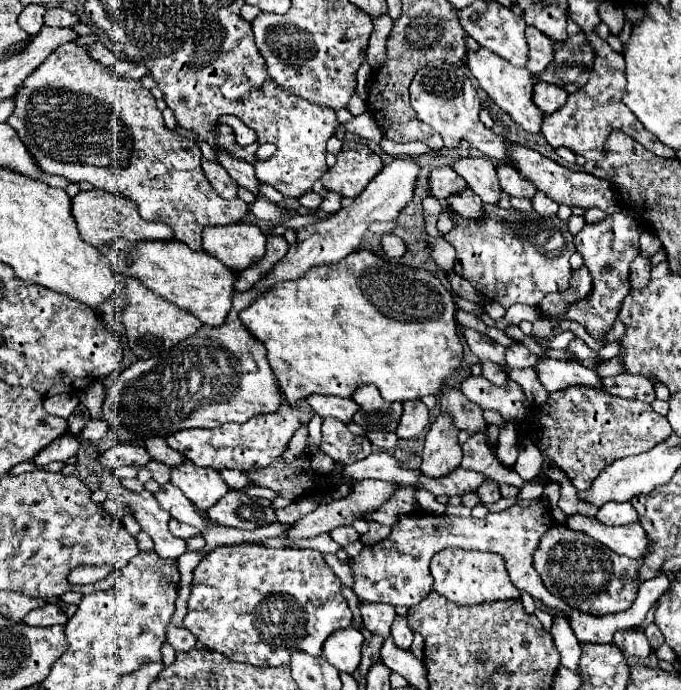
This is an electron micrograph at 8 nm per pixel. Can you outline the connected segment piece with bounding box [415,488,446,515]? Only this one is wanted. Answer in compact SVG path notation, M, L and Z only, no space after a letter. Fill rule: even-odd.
M418 489L415 493L415 498L425 512L434 515L445 513L446 505L437 502L436 497L426 489Z

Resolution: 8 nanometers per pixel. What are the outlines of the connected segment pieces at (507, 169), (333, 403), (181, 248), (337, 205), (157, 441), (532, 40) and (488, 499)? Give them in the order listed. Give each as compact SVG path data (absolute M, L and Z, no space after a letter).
M503 163L497 165L497 175L501 181L501 189L509 195L509 197L527 197L533 199L535 195L535 185L529 185L529 181L525 177L521 177L513 165Z
M313 395L307 399L307 403L313 407L313 411L317 415L325 417L335 417L339 421L343 421L345 425L349 425L353 421L353 415L359 411L359 405L351 399L343 399L343 397L323 397L323 395Z
M173 239L169 243L141 243L133 253L123 253L113 245L105 245L101 247L101 253L109 257L115 273L125 277L139 277L143 285L161 295L165 301L195 313L207 325L223 325L227 313L231 311L237 273L227 269L207 251L193 251L187 243Z
M327 191L327 193L323 195L323 203L319 205L319 209L325 211L325 213L337 213L337 211L341 209L341 195Z
M151 437L151 439L147 439L145 447L147 447L147 451L151 453L151 457L155 461L161 461L161 463L165 463L169 467L179 467L179 465L183 465L187 461L183 457L183 453L177 453L175 449L171 449L163 437Z
M527 27L525 35L527 35L527 43L529 43L529 63L527 63L527 69L533 75L541 75L547 69L547 65L551 65L551 61L553 61L555 41L551 37L543 35L535 27Z
M487 481L487 485L479 487L479 489L477 489L477 495L479 495L481 503L495 503L495 501L501 499L501 495L499 495L499 485L497 485L495 481Z

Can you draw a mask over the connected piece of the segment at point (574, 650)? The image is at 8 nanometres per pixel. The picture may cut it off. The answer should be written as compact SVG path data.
M555 617L551 635L553 635L555 647L561 655L561 665L571 671L577 671L579 657L581 657L581 645L579 645L573 629L569 627L569 621L565 617Z

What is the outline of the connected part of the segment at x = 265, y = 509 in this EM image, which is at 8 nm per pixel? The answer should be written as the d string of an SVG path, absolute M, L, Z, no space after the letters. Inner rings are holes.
M229 491L207 511L207 515L219 525L249 531L275 523L275 509L271 507L271 499L253 499L245 491Z

